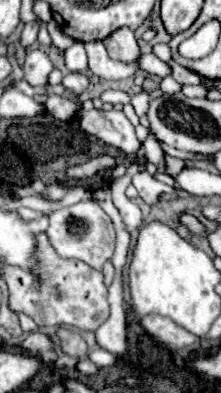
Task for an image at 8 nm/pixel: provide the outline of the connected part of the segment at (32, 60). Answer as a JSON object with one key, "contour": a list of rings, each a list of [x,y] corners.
{"contour":[[[32,49],[26,55],[26,63],[24,63],[24,79],[32,85],[32,87],[40,87],[48,83],[48,75],[52,73],[54,65],[50,61],[50,57],[40,51],[40,49]]]}

